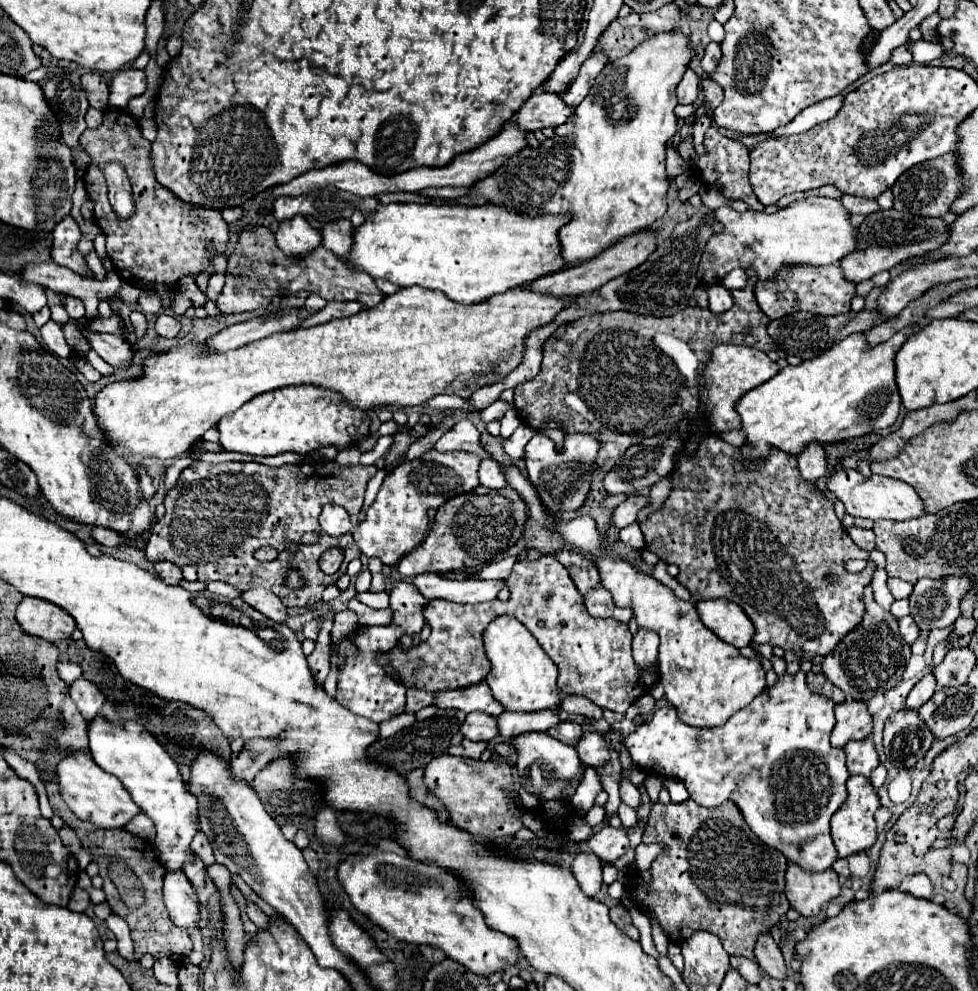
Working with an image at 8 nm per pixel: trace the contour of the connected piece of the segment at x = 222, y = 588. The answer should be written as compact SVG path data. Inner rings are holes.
M213 581L213 583L207 583L207 589L211 593L217 593L217 595L223 595L223 597L229 597L229 599L235 599L235 597L241 597L241 591L229 583L223 583L223 581Z

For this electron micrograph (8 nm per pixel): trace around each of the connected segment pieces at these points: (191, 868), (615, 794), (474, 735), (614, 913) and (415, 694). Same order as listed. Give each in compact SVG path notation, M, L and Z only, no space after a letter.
M195 857L195 863L189 863L185 867L185 875L187 875L187 879L191 881L191 885L195 889L203 889L205 887L205 867L203 867L203 863L199 863L197 857Z
M599 775L599 781L603 785L603 789L609 793L609 801L607 801L607 815L617 815L617 807L619 807L619 781L613 779L611 775Z
M469 713L461 725L461 733L469 741L493 741L499 735L497 719L485 713Z
M611 907L611 921L613 921L625 935L629 935L631 939L639 941L639 931L637 931L635 925L631 923L631 915L629 915L627 909L623 909L623 907Z
M407 689L407 705L405 709L415 713L421 711L423 707L429 707L435 703L435 695L429 691L421 691L421 689Z

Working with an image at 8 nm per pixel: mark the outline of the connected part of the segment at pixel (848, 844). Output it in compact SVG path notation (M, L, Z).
M851 775L847 781L847 799L845 803L835 811L835 815L831 817L831 837L837 849L839 857L849 857L853 853L861 853L867 851L875 839L877 839L877 823L875 823L875 811L881 807L879 797L871 785L871 781L863 775Z

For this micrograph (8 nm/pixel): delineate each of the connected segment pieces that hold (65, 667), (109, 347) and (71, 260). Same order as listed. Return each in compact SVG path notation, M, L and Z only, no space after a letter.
M69 661L57 663L57 671L65 683L73 683L77 677L81 677L81 667L77 663L69 663Z
M85 319L77 321L81 333L91 341L91 349L97 351L103 361L107 361L111 367L117 367L117 369L127 369L131 365L133 347L131 347L131 343L127 339L121 339L117 335L83 331L83 323L85 323Z
M69 215L61 223L57 223L53 231L53 249L51 259L57 265L63 265L83 277L95 277L95 273L87 267L83 255L77 251L77 243L81 239L81 231L75 223L75 219Z

